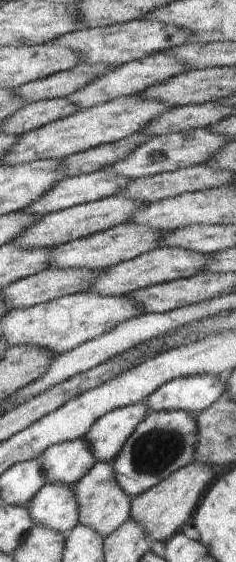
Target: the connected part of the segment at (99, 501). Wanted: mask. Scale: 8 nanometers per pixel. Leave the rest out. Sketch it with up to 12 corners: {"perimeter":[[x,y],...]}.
{"perimeter":[[97,461],[74,486],[78,524],[101,537],[132,516],[113,462]]}

